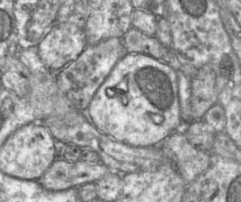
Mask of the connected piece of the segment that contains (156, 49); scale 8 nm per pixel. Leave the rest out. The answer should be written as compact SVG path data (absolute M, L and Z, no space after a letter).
M134 27L122 37L127 53L144 53L178 69L176 55L171 48L164 47L155 36L148 36Z

